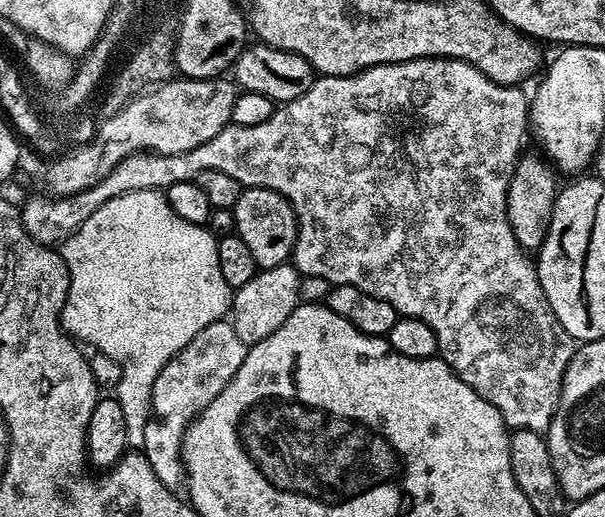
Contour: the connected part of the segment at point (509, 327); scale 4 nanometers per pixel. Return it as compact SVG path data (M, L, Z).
M422 57L416 61L402 61L392 65L378 65L372 69L363 69L348 77L320 76L305 95L280 104L275 114L265 123L257 123L257 127L241 127L230 124L222 129L209 143L201 143L201 147L193 147L193 151L185 151L177 155L165 155L142 151L130 153L117 167L113 167L95 186L69 196L35 195L29 198L20 208L23 226L33 239L43 245L56 246L61 235L75 233L77 227L101 207L101 203L109 203L109 199L117 199L117 195L125 195L129 191L145 191L158 189L166 191L173 183L194 181L201 171L225 171L225 175L233 175L239 184L253 189L268 189L277 191L289 203L297 219L297 239L293 264L303 277L316 276L328 281L331 287L336 285L352 285L361 287L361 291L369 291L369 295L377 295L377 299L385 299L395 308L399 317L416 317L429 327L433 327L433 335L437 335L437 347L445 363L449 363L456 375L481 399L493 403L497 411L501 411L501 419L508 430L528 429L546 434L549 423L557 411L557 403L563 386L563 376L573 359L577 348L575 338L561 327L557 315L553 315L553 307L549 307L549 299L545 299L545 291L539 282L538 268L533 264L528 254L513 239L513 231L507 218L507 192L511 176L519 162L523 149L523 136L529 133L529 97L523 94L522 88L513 85L498 85L493 83L477 67L464 61L453 61L449 57Z

